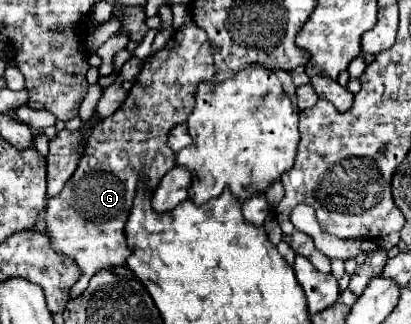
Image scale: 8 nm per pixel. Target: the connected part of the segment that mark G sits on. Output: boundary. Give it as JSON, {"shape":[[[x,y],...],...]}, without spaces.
{"shape":[[[188,18],[160,52],[144,58],[124,104],[94,126],[78,170],[66,182],[64,190],[48,200],[46,208],[48,236],[52,238],[54,250],[70,256],[82,270],[82,276],[70,290],[72,298],[84,292],[96,272],[126,266],[132,250],[126,246],[124,224],[132,208],[138,178],[142,174],[146,186],[156,190],[162,176],[174,168],[176,154],[168,146],[168,132],[180,122],[186,122],[194,106],[196,86],[212,80],[214,74],[212,44],[206,32]]]}

